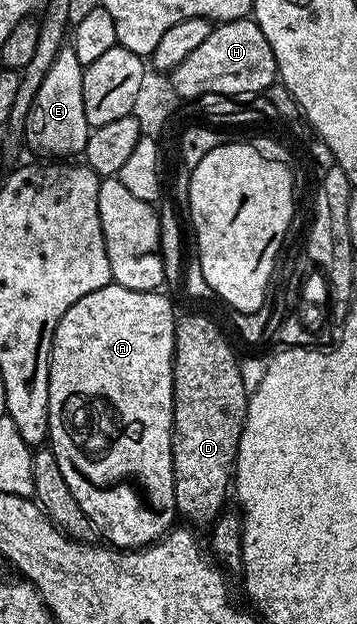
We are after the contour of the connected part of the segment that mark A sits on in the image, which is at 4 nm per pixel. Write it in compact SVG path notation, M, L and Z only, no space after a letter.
M109 285L104 288L96 288L96 292L88 292L88 296L80 296L80 300L76 300L76 304L72 304L72 308L68 308L68 312L64 312L64 316L56 324L54 329L54 339L50 345L50 383L48 384L48 420L46 425L48 427L48 442L56 442L56 414L58 414L58 408L60 408L60 402L64 400L66 394L74 392L74 388L78 388L78 392L100 392L100 394L112 394L112 400L122 408L126 406L126 398L128 398L128 390L130 390L130 406L140 406L140 420L152 420L154 422L154 428L156 428L156 434L158 434L158 440L160 440L160 448L164 448L164 454L166 454L166 448L172 448L174 443L174 323L176 321L176 313L174 314L174 306L165 298L165 293L149 290L148 292L136 292L132 288L124 288L123 286Z

